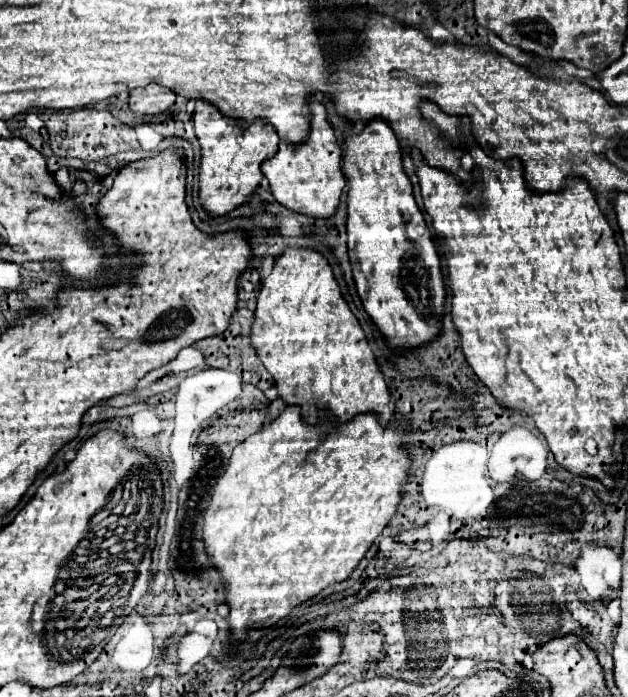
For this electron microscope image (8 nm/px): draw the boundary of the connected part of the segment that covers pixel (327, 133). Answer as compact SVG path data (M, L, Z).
M312 98L310 110L312 132L308 136L308 142L298 146L280 142L278 154L262 164L262 172L270 182L270 192L274 200L280 202L284 208L310 218L330 218L336 214L342 190L346 186L346 178L340 164L342 150L336 142L332 126L326 120L326 108L316 98Z

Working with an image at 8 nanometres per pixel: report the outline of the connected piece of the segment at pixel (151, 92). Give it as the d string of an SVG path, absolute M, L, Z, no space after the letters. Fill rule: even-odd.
M150 84L146 88L134 88L130 90L128 106L134 114L160 114L166 108L170 108L176 100L176 94L164 86Z

